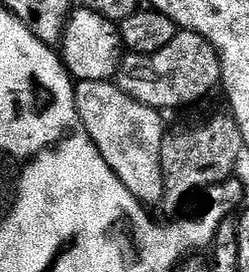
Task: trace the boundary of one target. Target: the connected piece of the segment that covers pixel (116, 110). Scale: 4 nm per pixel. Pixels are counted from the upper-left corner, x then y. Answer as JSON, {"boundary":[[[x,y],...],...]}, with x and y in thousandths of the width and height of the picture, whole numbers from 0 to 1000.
{"boundary":[[[450,294],[317,298],[305,309],[305,401],[378,537],[394,537],[410,581],[426,581],[426,610],[442,610],[442,625],[474,640],[490,684],[506,684],[506,699],[522,699],[522,713],[538,713],[538,728],[554,728],[566,750],[582,757],[614,757],[610,750],[627,743],[635,750],[659,721],[663,640],[643,585],[655,522],[667,511],[655,441],[663,430],[622,397],[578,386],[530,360],[522,346],[498,342]]]}

